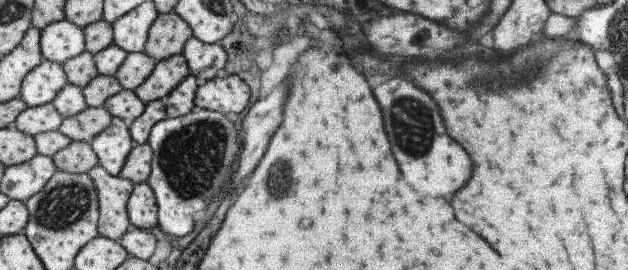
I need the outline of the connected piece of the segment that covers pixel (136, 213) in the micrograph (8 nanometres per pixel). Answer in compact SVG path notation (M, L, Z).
M145 183L134 184L126 201L128 220L136 228L154 229L157 206L151 188Z

